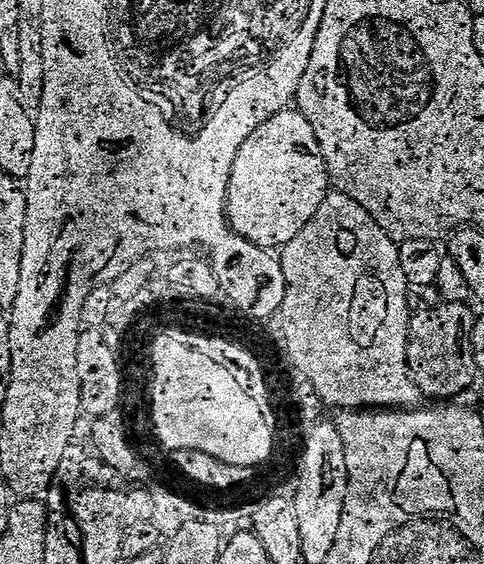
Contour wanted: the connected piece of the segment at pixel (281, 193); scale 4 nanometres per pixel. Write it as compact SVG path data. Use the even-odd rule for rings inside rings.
M300 107L284 108L279 114L267 118L239 146L235 162L225 191L225 224L234 237L250 240L266 246L287 246L319 214L323 202L327 202L330 192L334 191L333 175L329 173L329 159L319 142L319 134Z

